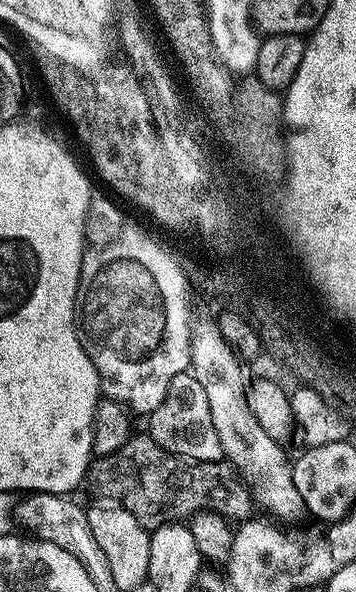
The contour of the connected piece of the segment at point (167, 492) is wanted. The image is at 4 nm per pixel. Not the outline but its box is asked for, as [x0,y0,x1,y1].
[88,434,254,530]

